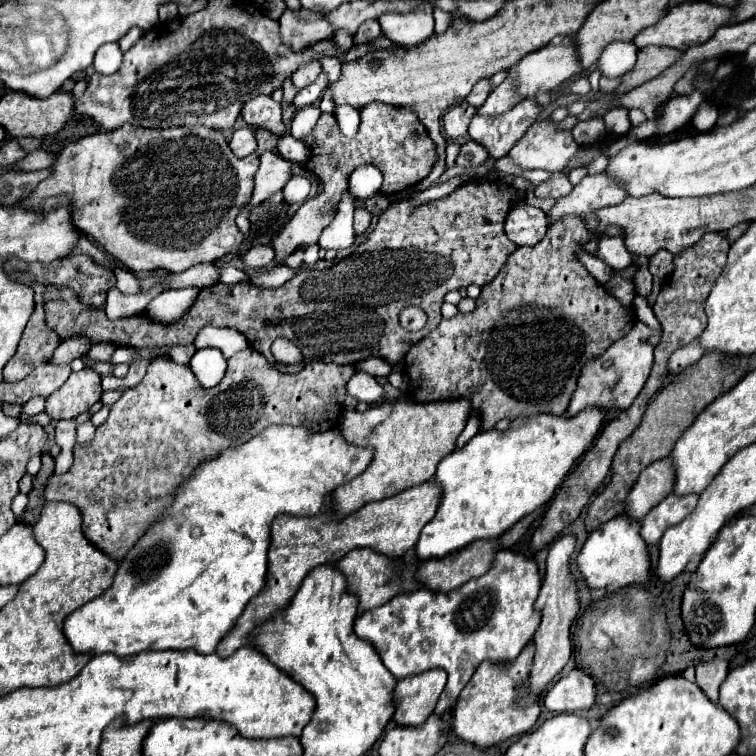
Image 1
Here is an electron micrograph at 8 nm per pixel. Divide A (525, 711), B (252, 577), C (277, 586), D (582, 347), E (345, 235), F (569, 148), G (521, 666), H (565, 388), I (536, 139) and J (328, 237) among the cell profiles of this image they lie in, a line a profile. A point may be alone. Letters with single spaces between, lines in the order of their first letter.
A G
B
C
D H
E J
F I

